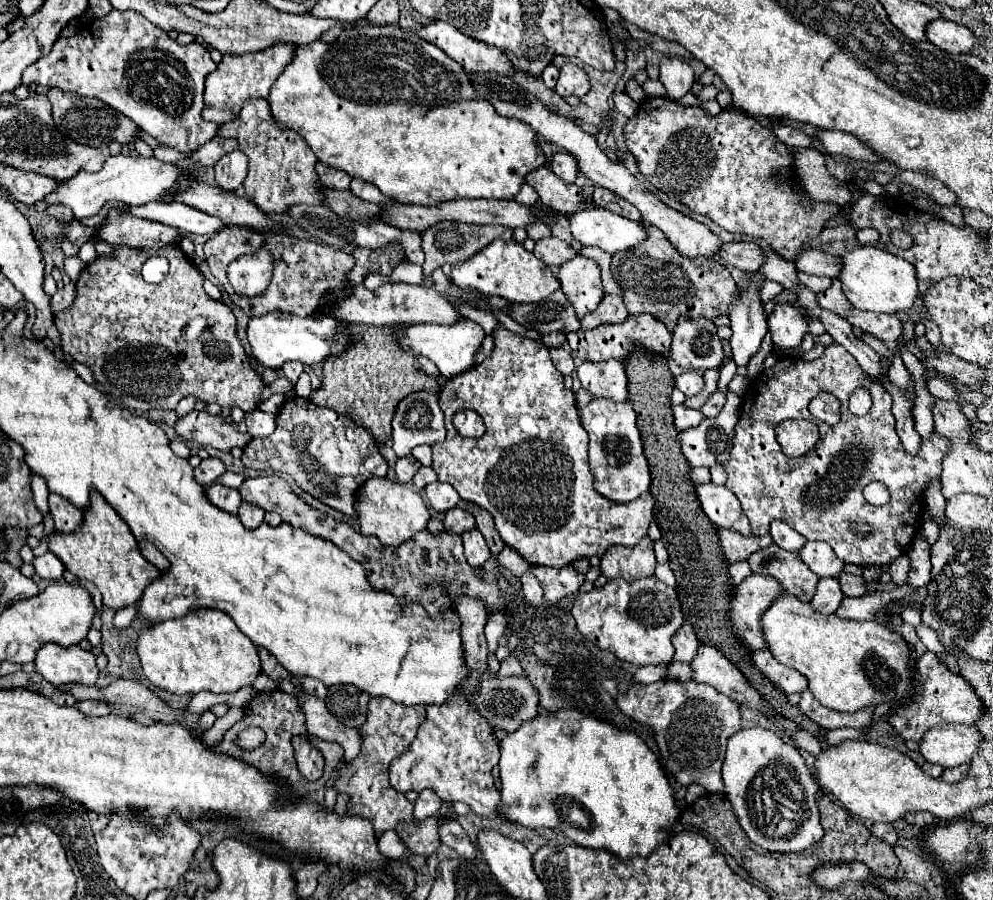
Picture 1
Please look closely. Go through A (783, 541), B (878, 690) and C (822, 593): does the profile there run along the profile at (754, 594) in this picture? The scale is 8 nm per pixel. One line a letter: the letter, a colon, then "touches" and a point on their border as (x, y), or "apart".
A: apart
B: touches (762, 614)
C: apart

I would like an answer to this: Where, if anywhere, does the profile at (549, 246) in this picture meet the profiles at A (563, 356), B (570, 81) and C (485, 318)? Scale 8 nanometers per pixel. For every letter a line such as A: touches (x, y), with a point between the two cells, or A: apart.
A: apart
B: apart
C: apart

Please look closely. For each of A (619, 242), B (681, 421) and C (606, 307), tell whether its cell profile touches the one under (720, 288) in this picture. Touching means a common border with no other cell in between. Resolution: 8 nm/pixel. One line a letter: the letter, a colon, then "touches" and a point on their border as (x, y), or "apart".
A: touches (635, 244)
B: apart
C: touches (624, 304)

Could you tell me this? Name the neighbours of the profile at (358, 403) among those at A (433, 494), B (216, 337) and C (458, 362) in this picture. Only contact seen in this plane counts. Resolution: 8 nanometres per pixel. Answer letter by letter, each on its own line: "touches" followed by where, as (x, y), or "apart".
A: apart
B: apart
C: touches (400, 345)

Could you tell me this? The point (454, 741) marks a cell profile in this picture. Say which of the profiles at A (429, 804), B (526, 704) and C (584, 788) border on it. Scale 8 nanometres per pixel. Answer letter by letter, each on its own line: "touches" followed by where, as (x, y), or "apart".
A: touches (434, 792)
B: touches (480, 714)
C: touches (499, 804)

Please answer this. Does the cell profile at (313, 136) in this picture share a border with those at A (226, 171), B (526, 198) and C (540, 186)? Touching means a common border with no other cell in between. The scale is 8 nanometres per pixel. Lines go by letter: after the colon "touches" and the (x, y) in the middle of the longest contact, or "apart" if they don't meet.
A: apart
B: touches (517, 192)
C: touches (532, 170)

